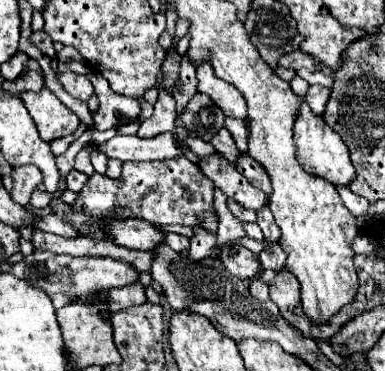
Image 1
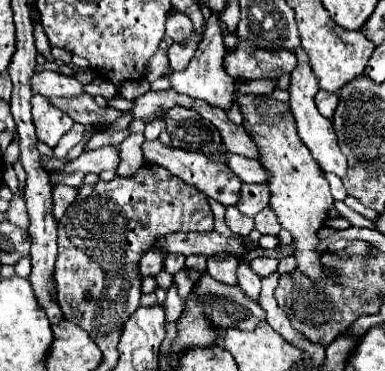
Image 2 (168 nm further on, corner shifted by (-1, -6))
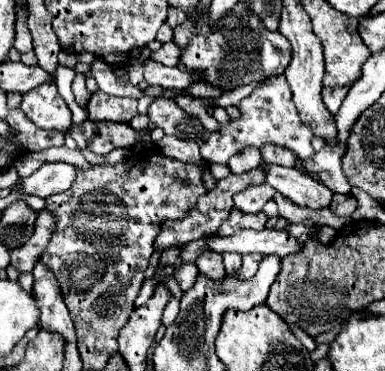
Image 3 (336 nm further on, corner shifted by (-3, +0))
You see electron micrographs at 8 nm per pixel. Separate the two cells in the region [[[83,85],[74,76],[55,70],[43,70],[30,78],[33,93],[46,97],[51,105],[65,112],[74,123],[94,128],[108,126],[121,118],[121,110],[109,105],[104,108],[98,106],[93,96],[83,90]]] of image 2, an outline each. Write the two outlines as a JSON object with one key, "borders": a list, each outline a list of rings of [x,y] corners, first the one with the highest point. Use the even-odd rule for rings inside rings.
{"borders":[[[[43,70],[30,78],[33,93],[44,97],[77,98],[86,93],[83,85],[74,76],[55,70]]],[[[83,94],[77,98],[46,97],[48,102],[65,112],[74,123],[90,125],[92,128],[110,125],[121,118],[123,112],[113,106],[98,106],[90,94]]]]}

